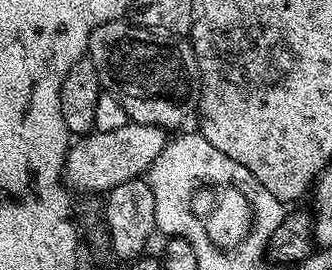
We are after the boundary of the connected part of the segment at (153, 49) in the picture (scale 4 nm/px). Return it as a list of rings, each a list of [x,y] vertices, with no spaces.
[[[119,18],[97,24],[86,51],[103,89],[124,106],[131,121],[171,130],[191,119],[198,98],[198,63],[189,39]]]

